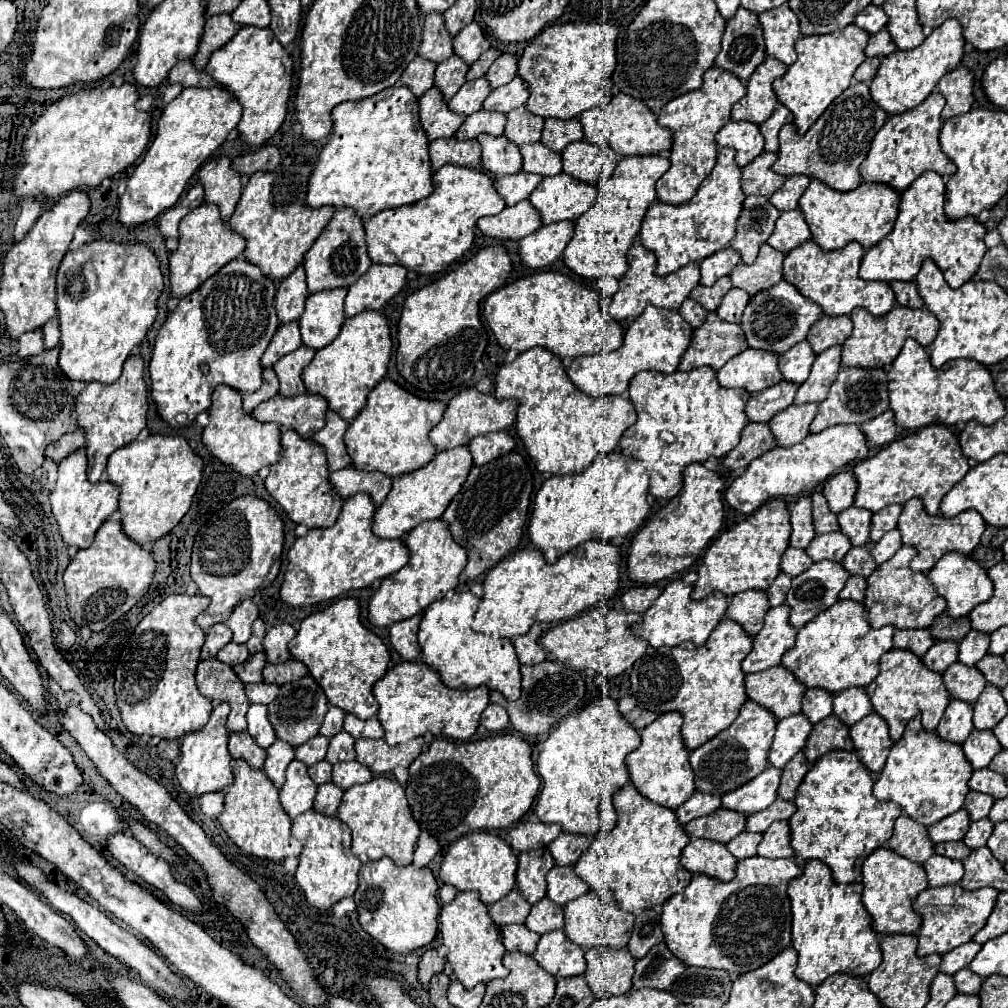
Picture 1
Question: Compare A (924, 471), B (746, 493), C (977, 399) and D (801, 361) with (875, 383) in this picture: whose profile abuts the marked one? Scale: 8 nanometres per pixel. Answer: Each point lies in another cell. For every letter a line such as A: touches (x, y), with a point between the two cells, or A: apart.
A: apart
B: touches (835, 425)
C: touches (887, 389)
D: apart

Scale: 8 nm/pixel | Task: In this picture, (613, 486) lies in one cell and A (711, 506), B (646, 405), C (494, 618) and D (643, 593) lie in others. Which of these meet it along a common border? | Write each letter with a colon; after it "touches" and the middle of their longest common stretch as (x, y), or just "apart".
A: touches (646, 521)
B: touches (643, 462)
C: touches (563, 553)
D: apart

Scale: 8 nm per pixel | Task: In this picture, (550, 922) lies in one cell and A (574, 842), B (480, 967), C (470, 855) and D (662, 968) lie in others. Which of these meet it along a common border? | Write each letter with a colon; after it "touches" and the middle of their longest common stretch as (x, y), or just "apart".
A: apart
B: apart
C: apart
D: apart

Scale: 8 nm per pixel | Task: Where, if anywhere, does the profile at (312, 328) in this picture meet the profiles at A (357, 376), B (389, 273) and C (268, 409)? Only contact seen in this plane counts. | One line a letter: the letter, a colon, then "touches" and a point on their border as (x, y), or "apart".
A: touches (335, 337)
B: touches (343, 303)
C: apart

